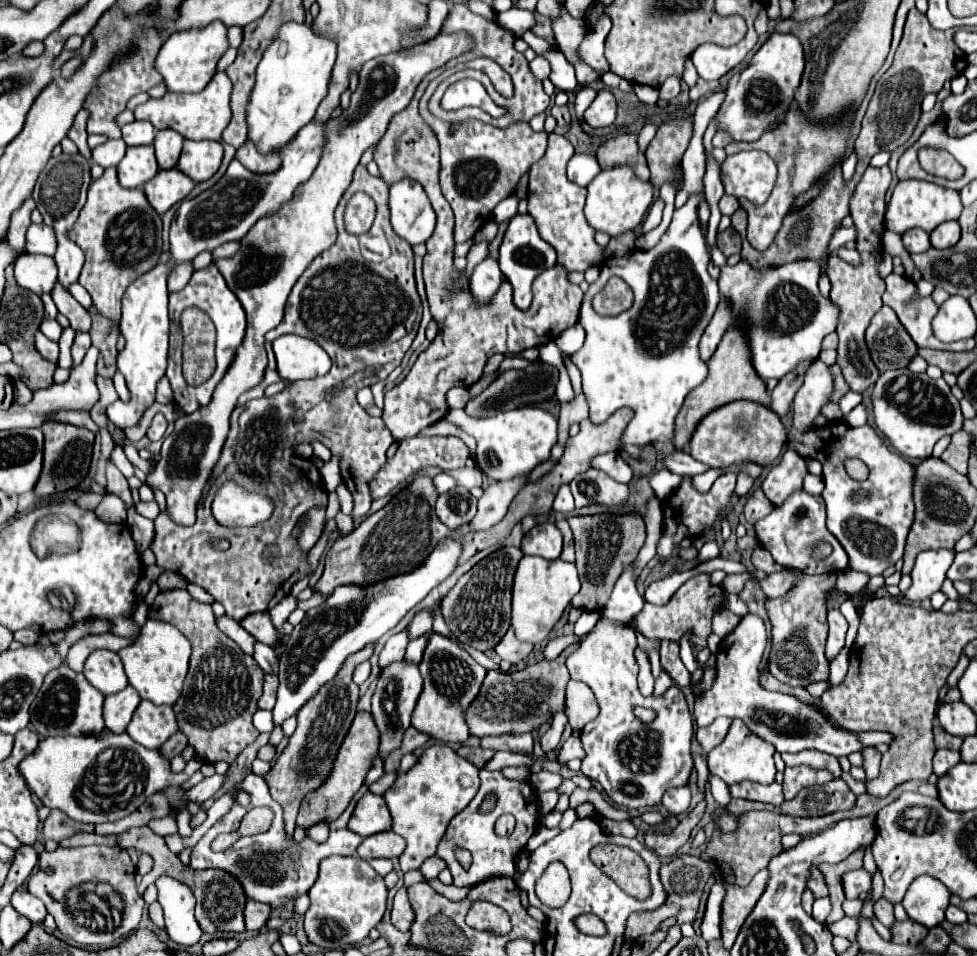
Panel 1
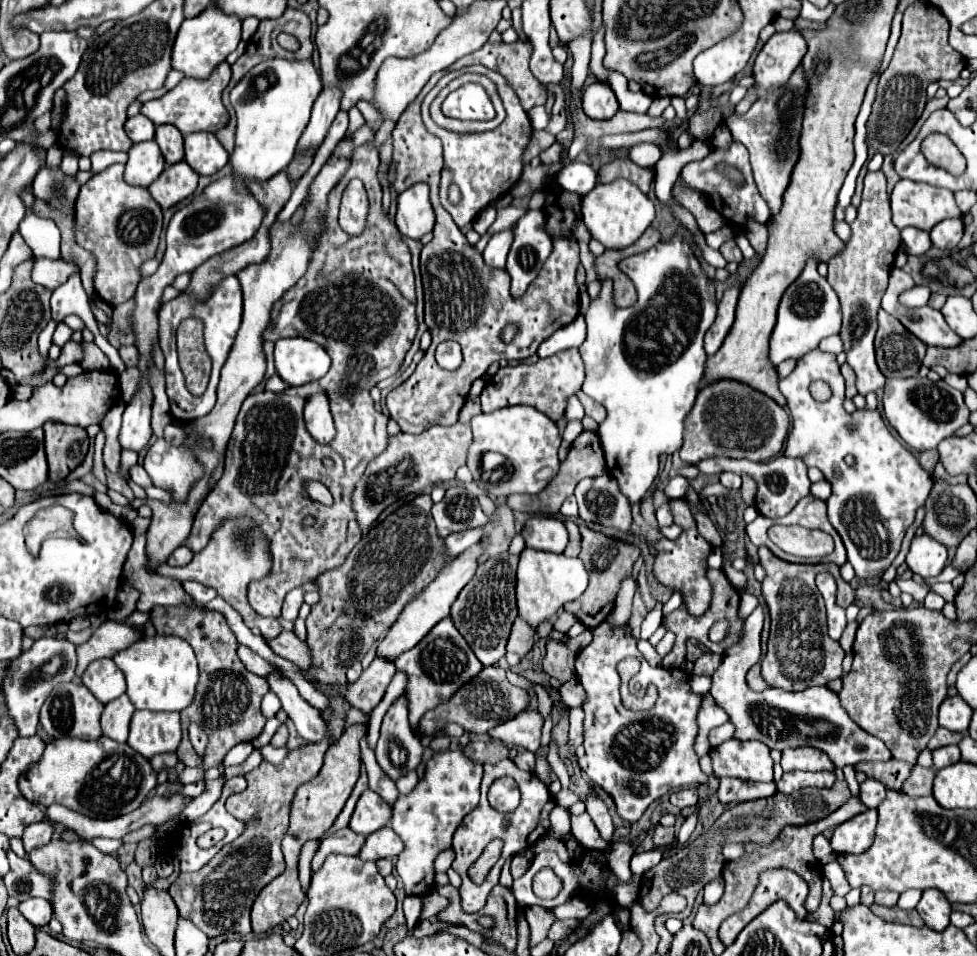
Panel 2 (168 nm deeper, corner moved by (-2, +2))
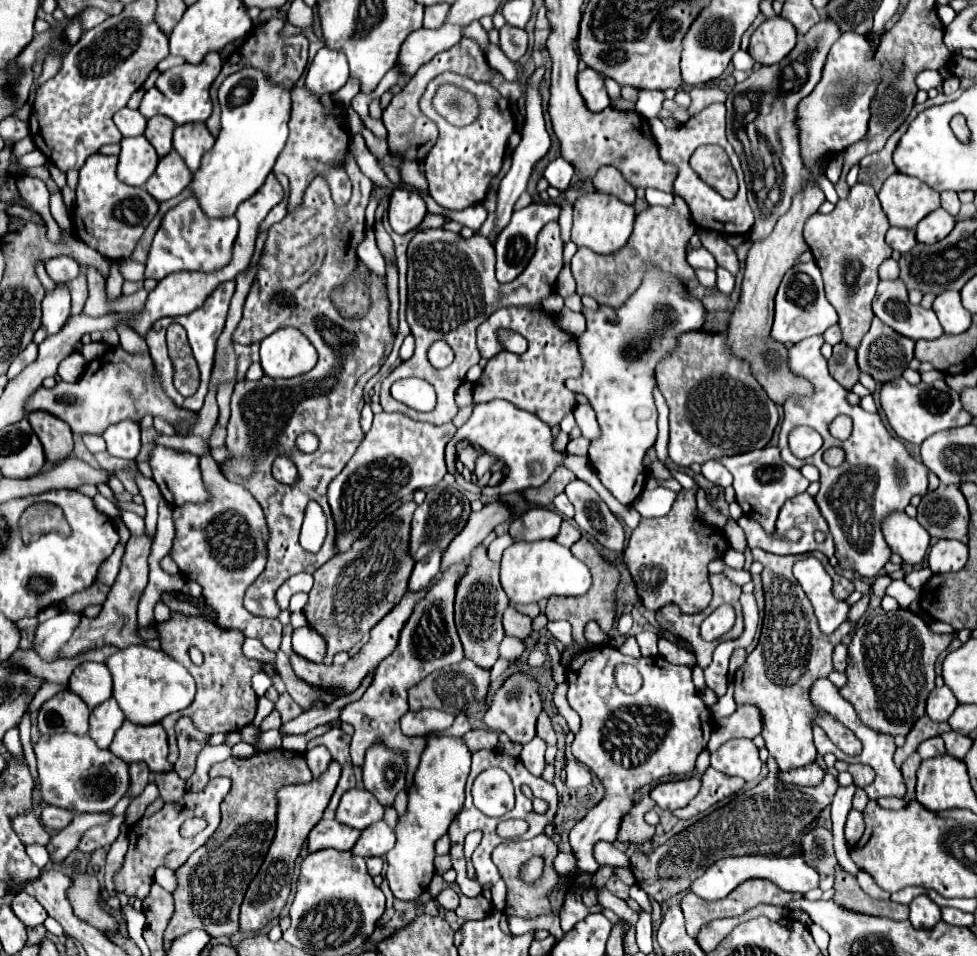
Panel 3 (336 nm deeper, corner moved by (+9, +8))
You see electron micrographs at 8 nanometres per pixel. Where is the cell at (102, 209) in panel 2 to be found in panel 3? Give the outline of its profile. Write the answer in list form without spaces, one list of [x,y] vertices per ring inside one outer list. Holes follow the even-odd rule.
[[[94,153],[80,169],[74,205],[74,235],[106,259],[128,259],[148,223],[158,213],[158,201],[142,187],[130,187],[116,177],[118,157]]]

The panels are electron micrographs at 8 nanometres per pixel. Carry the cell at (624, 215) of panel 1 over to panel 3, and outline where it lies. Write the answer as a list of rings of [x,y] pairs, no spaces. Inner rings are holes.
[[[586,193],[574,203],[574,225],[572,225],[572,243],[576,247],[588,247],[600,255],[612,255],[622,249],[632,233],[634,225],[634,207],[620,203],[612,195],[604,193]]]

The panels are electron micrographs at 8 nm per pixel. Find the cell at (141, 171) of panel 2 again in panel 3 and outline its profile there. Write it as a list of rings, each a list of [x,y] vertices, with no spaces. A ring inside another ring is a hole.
[[[146,137],[122,139],[118,179],[126,185],[142,187],[158,165],[158,155]]]

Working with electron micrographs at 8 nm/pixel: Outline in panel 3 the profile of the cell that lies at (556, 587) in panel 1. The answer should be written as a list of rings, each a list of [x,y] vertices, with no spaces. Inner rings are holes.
[[[554,539],[512,543],[502,555],[500,581],[512,603],[538,603],[552,595],[584,595],[592,583],[588,567],[584,567],[584,563],[580,563],[568,547]]]

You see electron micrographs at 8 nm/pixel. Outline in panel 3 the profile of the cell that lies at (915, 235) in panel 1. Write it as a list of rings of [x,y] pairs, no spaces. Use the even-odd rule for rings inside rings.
[[[890,227],[888,233],[886,233],[886,243],[900,253],[908,253],[916,245],[916,235],[914,235],[914,231],[904,231],[900,227]]]

